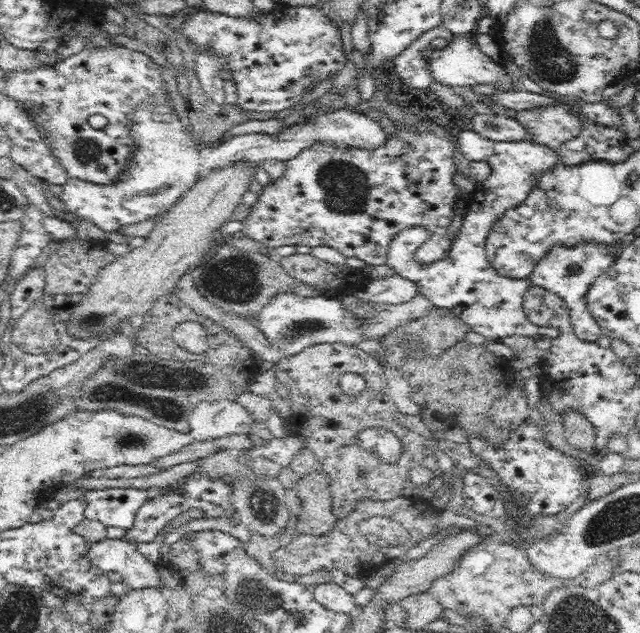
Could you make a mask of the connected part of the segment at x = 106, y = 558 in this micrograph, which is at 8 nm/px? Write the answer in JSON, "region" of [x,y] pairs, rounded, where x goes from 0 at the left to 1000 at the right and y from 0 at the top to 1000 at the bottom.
{"region":[[[164,850],[142,858],[134,874],[145,894],[163,904],[183,902],[189,919],[205,932],[223,929],[255,929],[248,904],[248,891],[241,891],[223,878],[211,856],[198,856],[195,850]]]}

